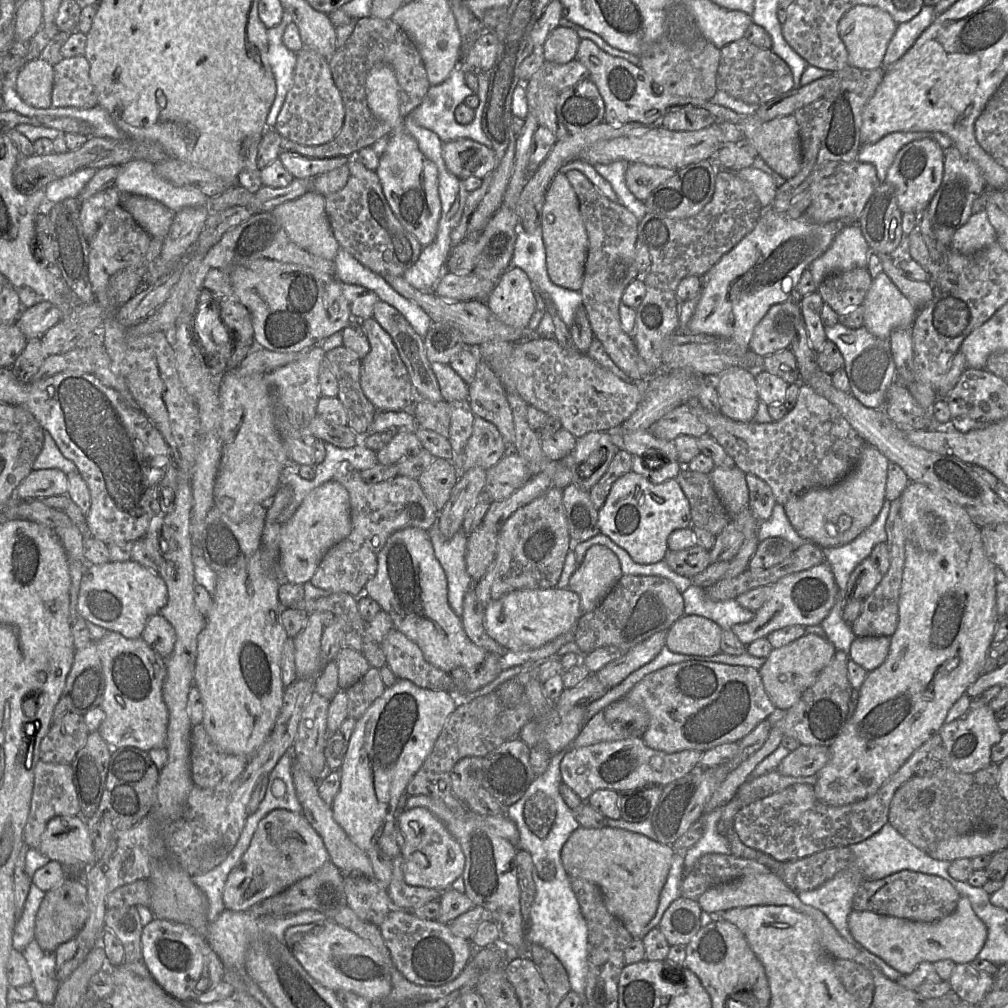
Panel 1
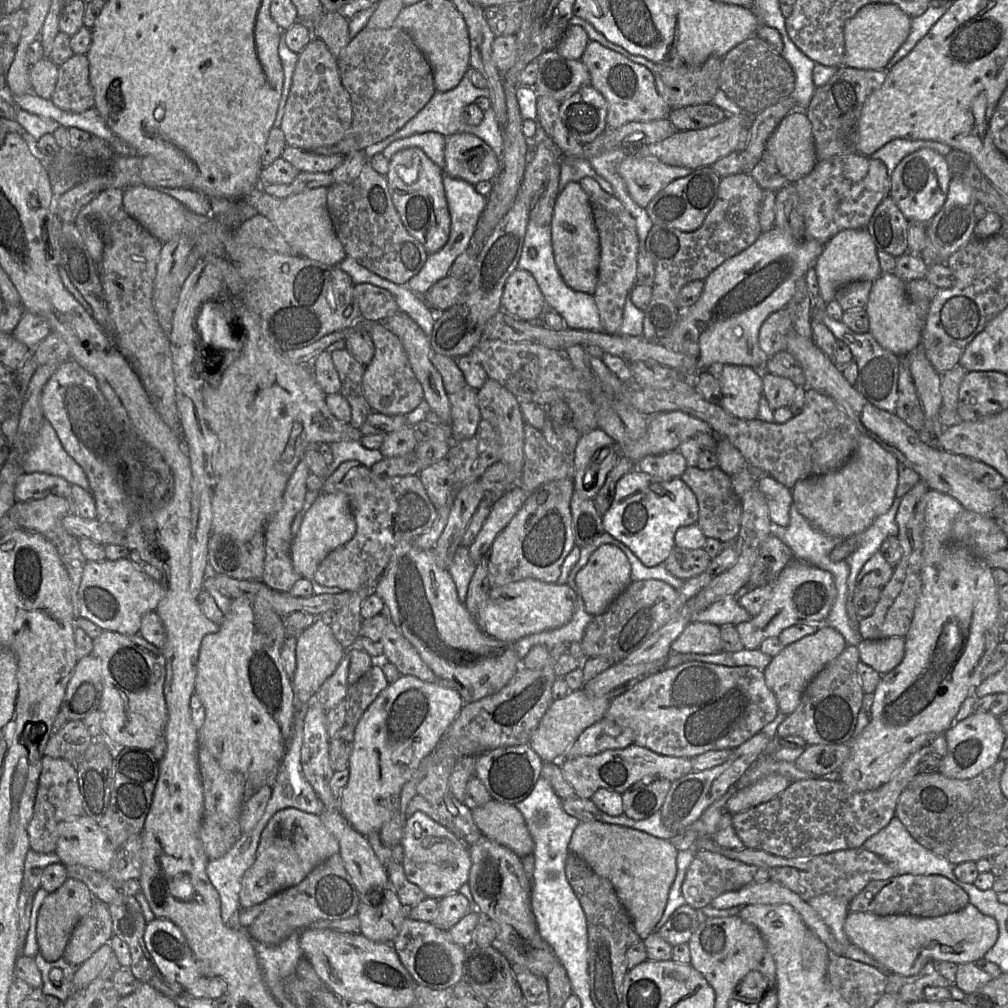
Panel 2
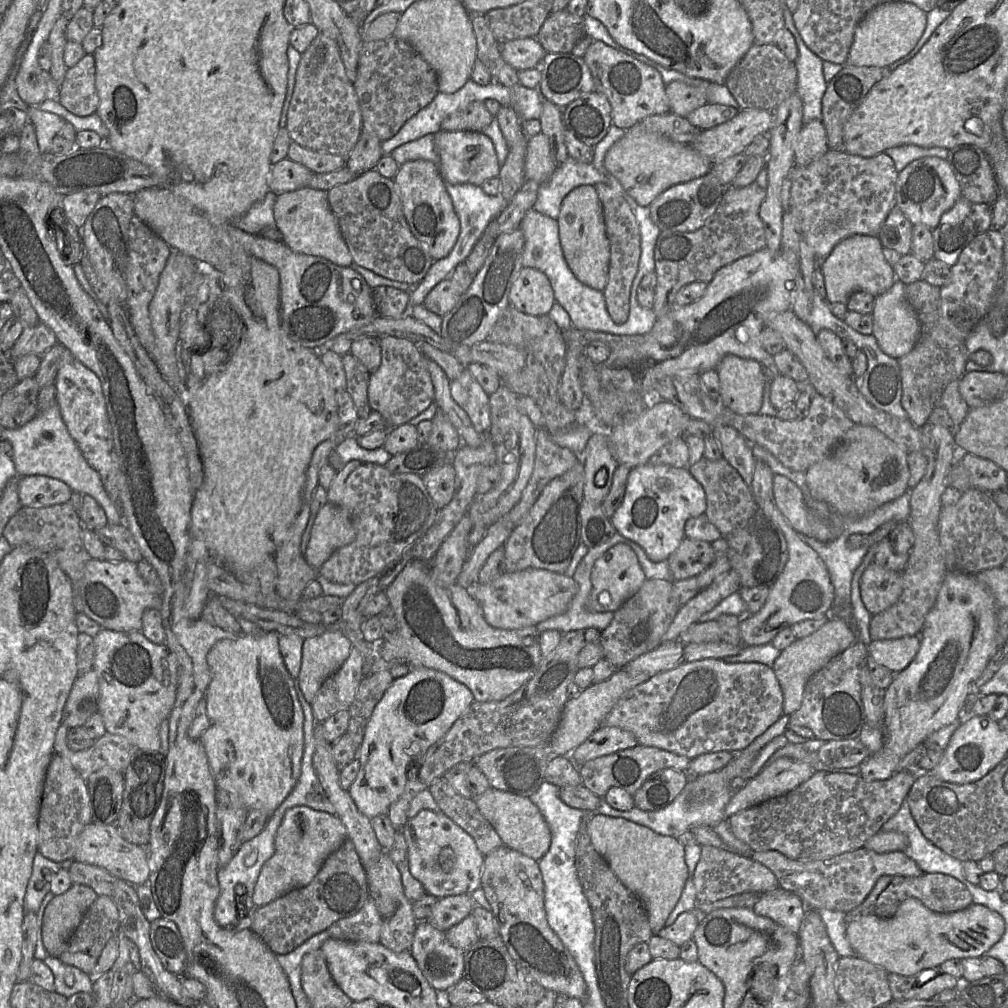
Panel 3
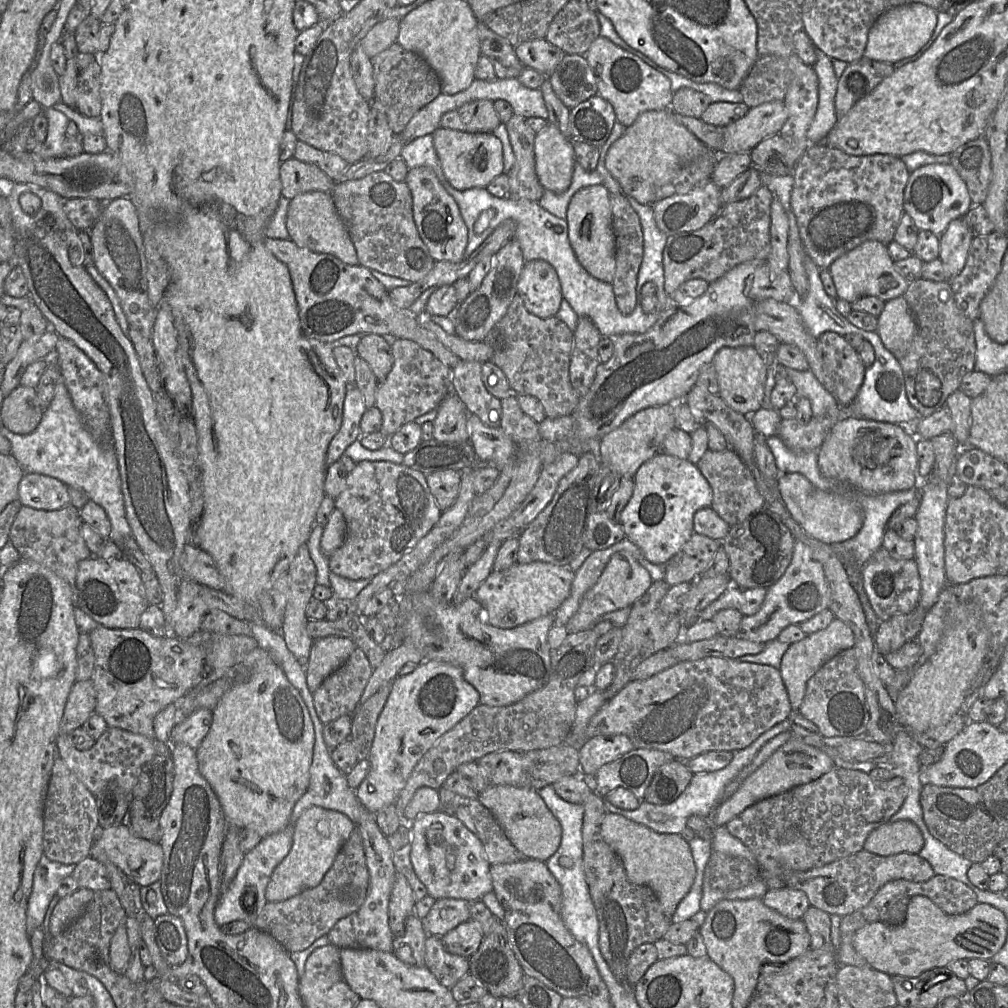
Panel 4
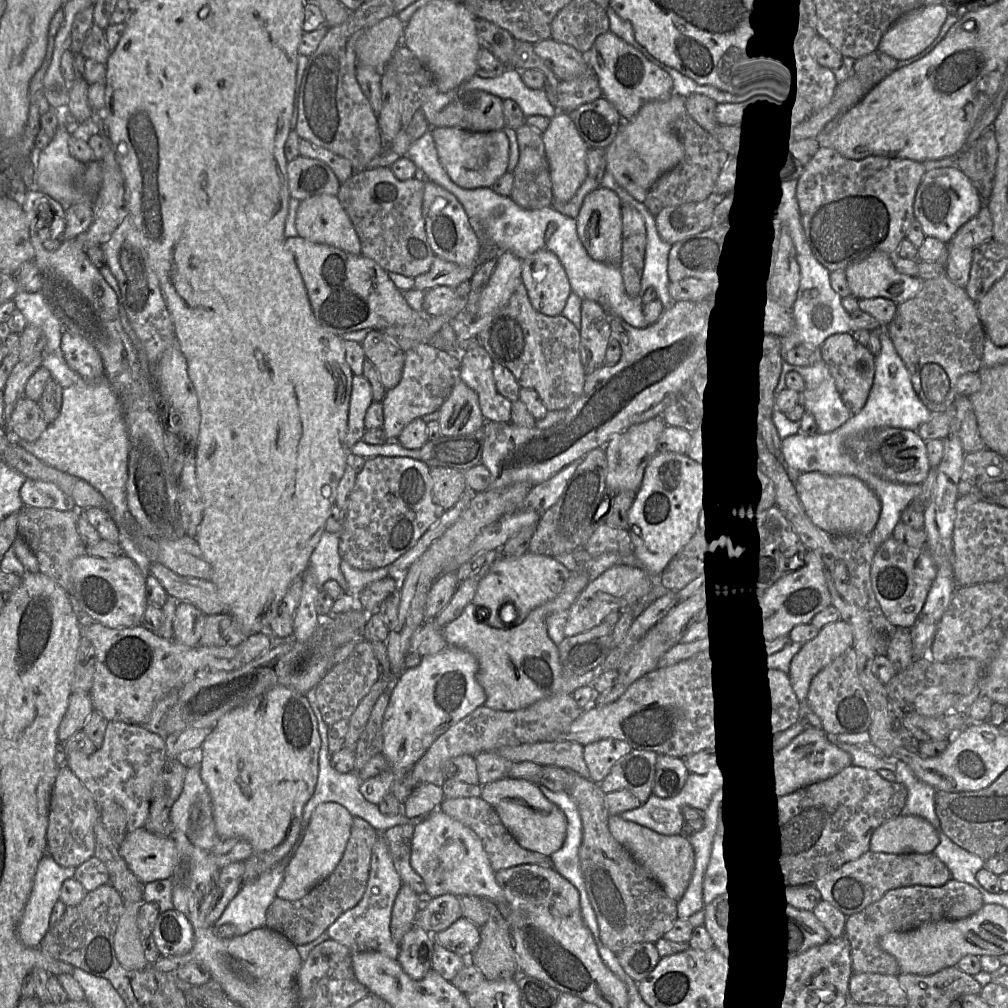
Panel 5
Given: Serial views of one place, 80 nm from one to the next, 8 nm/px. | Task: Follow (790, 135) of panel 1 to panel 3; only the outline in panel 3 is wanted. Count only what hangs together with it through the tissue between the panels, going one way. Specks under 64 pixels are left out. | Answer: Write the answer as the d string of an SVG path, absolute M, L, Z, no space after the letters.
M813 120L803 127L795 145L795 166L806 166L830 151L825 127Z

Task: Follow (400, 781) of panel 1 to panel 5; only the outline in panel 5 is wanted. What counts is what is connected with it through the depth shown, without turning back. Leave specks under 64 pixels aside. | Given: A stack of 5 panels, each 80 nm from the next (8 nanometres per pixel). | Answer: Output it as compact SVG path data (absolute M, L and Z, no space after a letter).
M446 647L434 655L424 656L416 667L405 669L396 679L391 687L390 701L382 722L381 754L387 760L388 769L361 782L359 790L367 801L379 805L390 793L393 781L411 771L438 737L485 704L485 691L476 679L478 668L476 658L469 652L459 648Z

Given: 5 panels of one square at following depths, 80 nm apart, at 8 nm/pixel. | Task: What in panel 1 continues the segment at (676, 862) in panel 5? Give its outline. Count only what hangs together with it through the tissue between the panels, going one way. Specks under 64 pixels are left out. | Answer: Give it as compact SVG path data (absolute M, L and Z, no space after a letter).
M580 826L563 845L561 861L570 878L581 878L600 888L607 910L623 922L635 939L657 912L675 852L671 845L628 830Z

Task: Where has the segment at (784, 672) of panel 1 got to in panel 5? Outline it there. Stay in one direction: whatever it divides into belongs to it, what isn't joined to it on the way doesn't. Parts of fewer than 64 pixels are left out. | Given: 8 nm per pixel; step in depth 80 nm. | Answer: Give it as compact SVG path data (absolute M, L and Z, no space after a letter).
M843 620L826 625L815 638L801 646L787 671L799 704L807 700L808 689L814 676L852 646L852 628Z

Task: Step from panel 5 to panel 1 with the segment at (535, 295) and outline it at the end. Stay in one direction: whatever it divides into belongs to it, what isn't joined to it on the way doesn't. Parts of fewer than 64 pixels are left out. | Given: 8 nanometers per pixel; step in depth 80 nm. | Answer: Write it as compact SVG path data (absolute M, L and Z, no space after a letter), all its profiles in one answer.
M510 267L500 276L485 303L505 324L525 329L536 308L533 284L525 271Z

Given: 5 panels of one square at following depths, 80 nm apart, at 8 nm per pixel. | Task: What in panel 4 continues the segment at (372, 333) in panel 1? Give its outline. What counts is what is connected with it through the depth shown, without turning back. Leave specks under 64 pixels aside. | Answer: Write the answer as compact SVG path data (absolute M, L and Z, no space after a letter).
M390 340L393 365L386 379L379 383L375 392L375 407L382 415L381 432L389 438L402 425L414 421L438 408L451 391L453 369L444 365L431 352L412 340Z

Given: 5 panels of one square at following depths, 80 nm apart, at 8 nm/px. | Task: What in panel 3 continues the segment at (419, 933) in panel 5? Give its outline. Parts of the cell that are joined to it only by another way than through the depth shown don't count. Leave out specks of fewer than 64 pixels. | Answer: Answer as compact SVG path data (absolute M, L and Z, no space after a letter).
M404 897L395 913L383 920L380 943L394 952L409 952L418 922L412 912L412 902Z

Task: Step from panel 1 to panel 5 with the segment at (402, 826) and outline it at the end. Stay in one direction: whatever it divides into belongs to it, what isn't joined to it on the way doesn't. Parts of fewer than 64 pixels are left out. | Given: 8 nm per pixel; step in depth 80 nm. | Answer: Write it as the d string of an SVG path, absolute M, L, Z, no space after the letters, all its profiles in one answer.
M439 808L414 824L410 861L412 868L424 880L426 892L433 898L452 894L457 897L477 896L508 904L479 836Z

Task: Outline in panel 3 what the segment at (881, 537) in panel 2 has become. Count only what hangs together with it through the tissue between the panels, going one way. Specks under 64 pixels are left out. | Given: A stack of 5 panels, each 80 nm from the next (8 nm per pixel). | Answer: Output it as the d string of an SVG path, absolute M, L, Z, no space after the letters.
M876 546L870 547L864 556L861 564L855 570L850 587L850 605L852 608L853 619L856 626L856 639L866 646L870 643L869 626L873 615L865 608L860 595L860 578L866 567L873 561L876 553Z

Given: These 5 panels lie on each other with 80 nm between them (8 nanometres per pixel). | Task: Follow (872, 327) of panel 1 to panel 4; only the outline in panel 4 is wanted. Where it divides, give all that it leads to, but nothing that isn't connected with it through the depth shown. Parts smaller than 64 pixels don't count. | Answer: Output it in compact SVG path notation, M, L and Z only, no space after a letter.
M904 296L886 301L877 321L877 333L884 346L892 354L904 353L917 332L917 324Z

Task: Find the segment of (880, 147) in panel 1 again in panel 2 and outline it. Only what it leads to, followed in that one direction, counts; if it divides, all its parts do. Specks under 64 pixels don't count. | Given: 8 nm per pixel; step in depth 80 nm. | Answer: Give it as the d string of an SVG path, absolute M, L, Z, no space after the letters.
M894 139L869 157L881 160L887 167L889 175L891 175L903 158L922 148L932 149L944 157L952 150L950 146L935 141Z

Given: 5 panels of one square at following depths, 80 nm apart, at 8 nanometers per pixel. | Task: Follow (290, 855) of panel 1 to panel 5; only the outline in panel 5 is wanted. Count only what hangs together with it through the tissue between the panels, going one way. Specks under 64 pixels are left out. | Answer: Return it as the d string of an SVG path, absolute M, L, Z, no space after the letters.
M335 802L322 803L315 808L299 839L299 846L285 869L276 898L299 900L334 871L345 851L353 819L344 806Z

